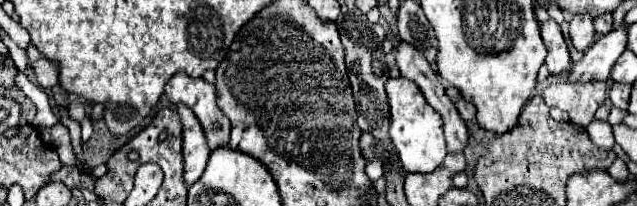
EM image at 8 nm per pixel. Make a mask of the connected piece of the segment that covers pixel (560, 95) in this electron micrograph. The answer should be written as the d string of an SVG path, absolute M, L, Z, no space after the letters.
M555 81L543 91L543 101L549 107L559 107L569 113L573 123L587 127L595 111L605 101L605 83L561 83Z

